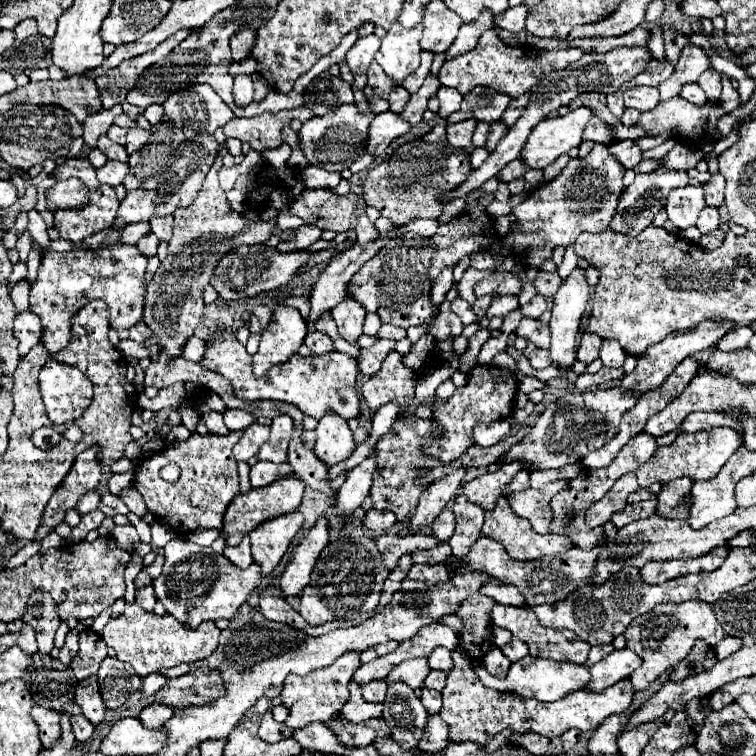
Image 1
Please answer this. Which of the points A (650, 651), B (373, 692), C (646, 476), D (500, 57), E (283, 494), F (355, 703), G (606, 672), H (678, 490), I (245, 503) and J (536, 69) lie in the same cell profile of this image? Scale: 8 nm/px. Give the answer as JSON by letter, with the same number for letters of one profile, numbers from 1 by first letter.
{"A":1,"B":2,"C":3,"D":4,"E":5,"F":6,"G":7,"H":8,"I":5,"J":4}

